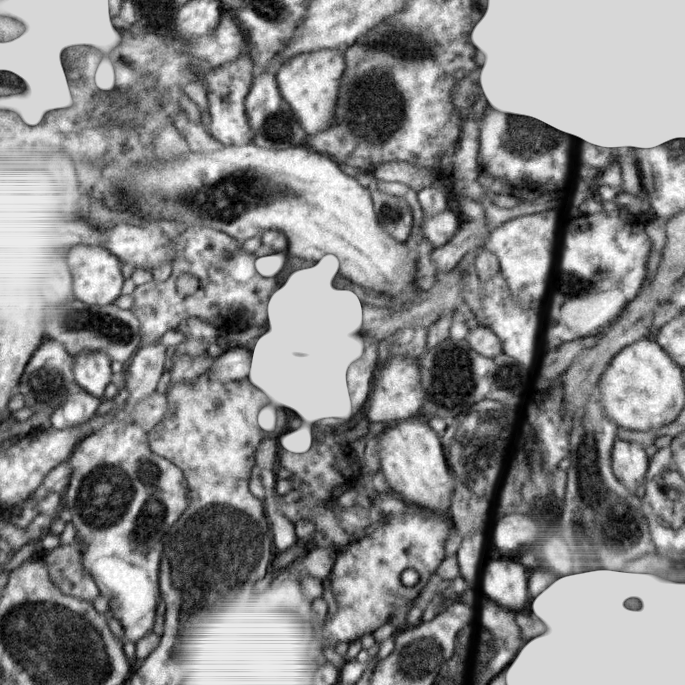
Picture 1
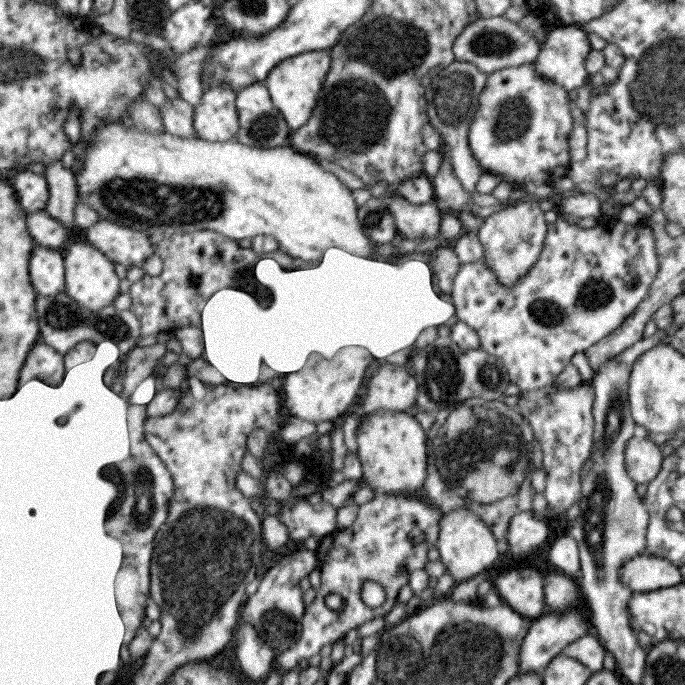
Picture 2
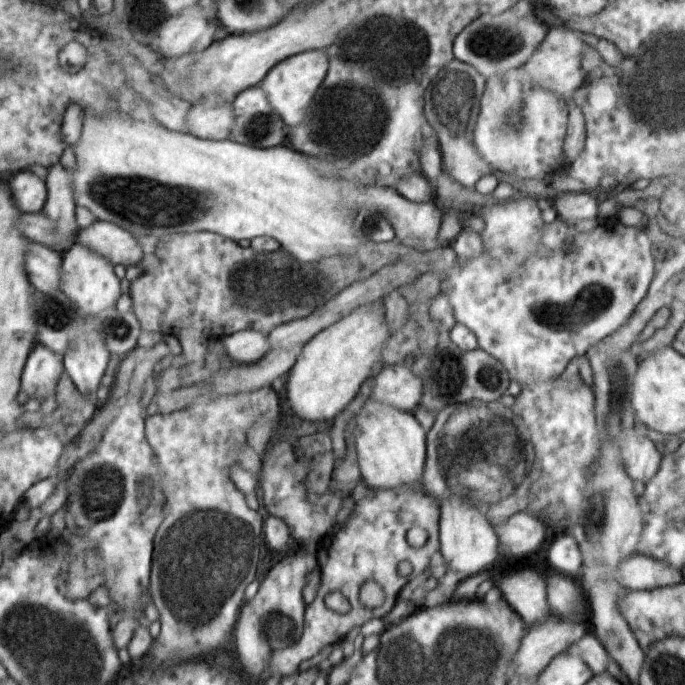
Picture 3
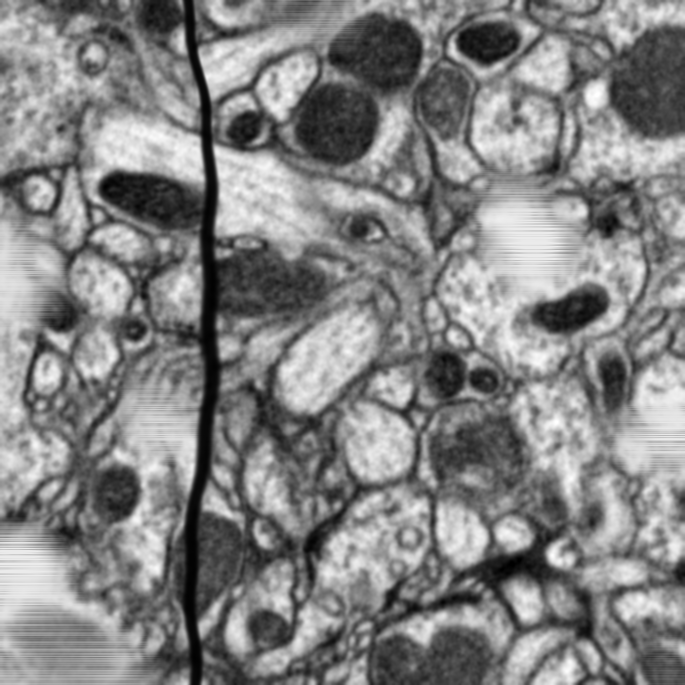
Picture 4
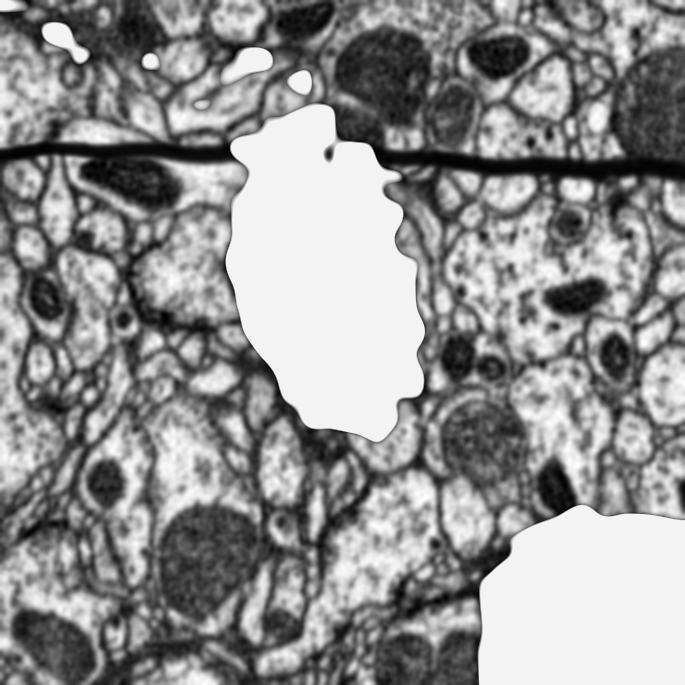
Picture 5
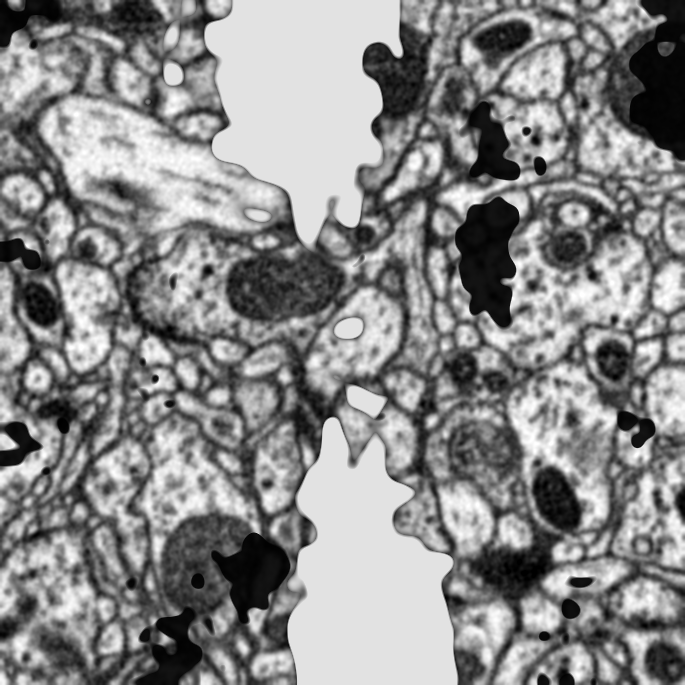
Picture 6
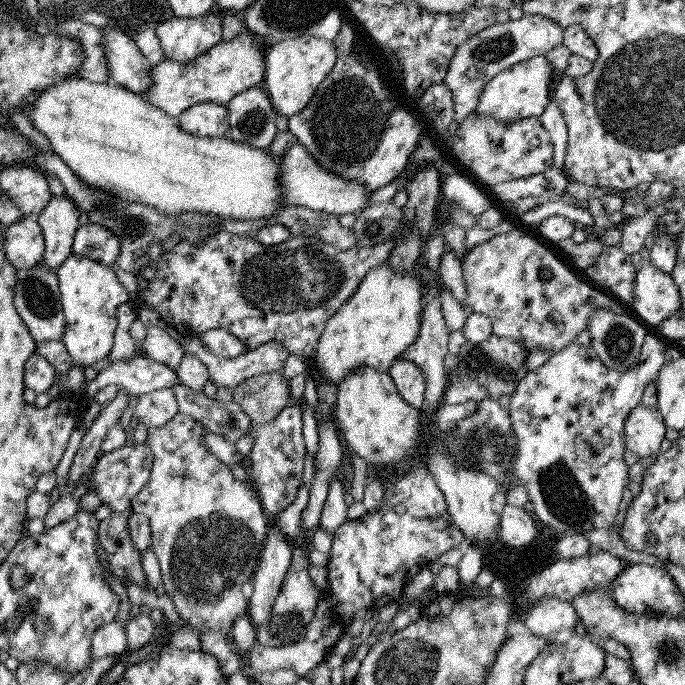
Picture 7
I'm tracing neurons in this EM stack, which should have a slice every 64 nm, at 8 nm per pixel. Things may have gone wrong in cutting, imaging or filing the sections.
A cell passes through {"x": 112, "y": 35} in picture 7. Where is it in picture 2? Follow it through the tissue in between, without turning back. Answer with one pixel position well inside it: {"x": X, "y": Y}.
{"x": 177, "y": 115}

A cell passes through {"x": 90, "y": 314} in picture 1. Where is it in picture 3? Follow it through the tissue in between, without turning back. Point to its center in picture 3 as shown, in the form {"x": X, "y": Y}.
{"x": 60, "y": 323}

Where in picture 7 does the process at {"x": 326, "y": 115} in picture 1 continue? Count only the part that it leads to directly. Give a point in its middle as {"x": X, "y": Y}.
{"x": 295, "y": 68}

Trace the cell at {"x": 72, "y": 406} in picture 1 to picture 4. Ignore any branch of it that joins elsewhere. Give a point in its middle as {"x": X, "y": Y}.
{"x": 87, "y": 415}

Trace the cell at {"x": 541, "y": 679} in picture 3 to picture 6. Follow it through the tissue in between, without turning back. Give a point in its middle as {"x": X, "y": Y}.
{"x": 564, "y": 668}

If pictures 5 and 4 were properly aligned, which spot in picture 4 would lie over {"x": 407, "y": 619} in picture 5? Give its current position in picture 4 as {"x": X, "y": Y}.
{"x": 401, "y": 623}

